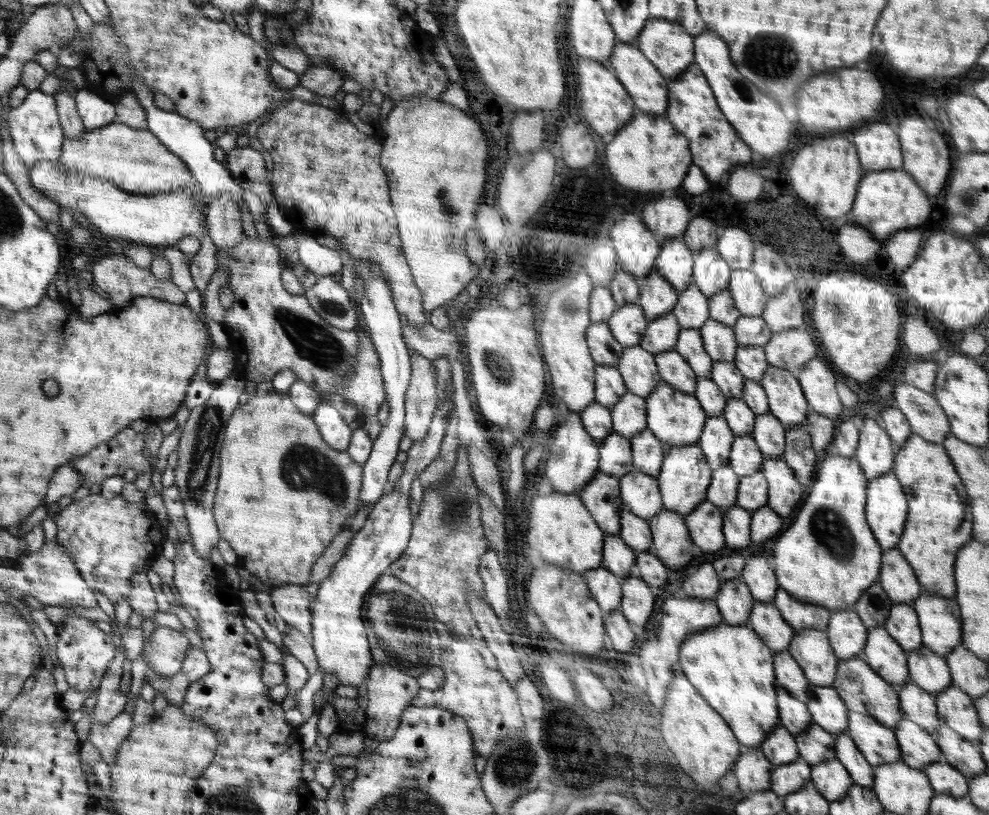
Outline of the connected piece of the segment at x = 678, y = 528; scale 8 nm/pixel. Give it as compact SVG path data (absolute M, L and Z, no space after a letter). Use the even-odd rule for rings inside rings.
M663 508L648 521L653 536L653 552L667 568L684 568L692 562L696 549L682 516Z

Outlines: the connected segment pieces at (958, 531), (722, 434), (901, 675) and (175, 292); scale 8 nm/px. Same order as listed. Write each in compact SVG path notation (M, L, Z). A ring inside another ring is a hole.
M911 433L905 445L896 450L892 472L902 485L908 503L904 534L897 549L910 563L925 593L952 598L956 594L956 554L972 540L968 493L943 445Z
M722 415L707 417L698 444L712 470L718 470L730 464L730 451L734 437L735 434Z
M879 626L878 628L869 631L867 634L864 654L866 654L868 666L890 685L898 688L902 685L906 685L906 682L909 681L907 653L892 638L892 636L887 633L884 626Z
M112 255L93 261L90 271L93 276L92 284L100 286L106 294L114 309L126 308L135 297L152 297L159 301L183 305L186 297L171 280L158 280L150 270L136 266L136 263L125 258L124 255Z

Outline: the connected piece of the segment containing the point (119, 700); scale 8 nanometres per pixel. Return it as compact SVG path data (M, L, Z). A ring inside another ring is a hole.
M124 648L116 651L116 659L108 666L108 672L104 675L100 687L96 691L96 706L94 706L94 717L96 721L104 724L110 723L114 718L119 717L124 710L124 704L129 702L129 698L120 691L120 682L123 674L123 662L126 661Z

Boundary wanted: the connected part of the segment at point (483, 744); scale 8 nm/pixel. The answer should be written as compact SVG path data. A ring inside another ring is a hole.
M453 633L451 636L450 645L441 643L440 668L444 672L444 685L438 690L420 688L411 704L436 706L460 716L470 732L476 755L488 759L497 744L508 739L512 731L520 731L524 727L518 698L504 676L498 670L490 670L468 640Z

